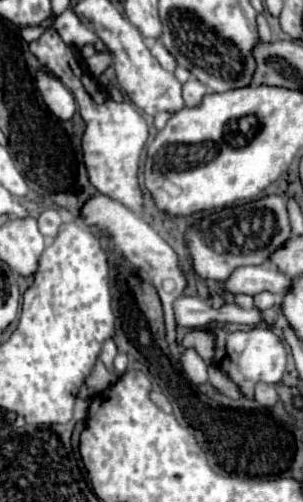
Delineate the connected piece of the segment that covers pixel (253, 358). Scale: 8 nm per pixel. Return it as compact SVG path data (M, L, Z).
M210 328L206 330L214 336L214 360L216 366L240 388L242 396L254 400L254 386L256 382L276 384L280 382L284 368L286 368L286 350L280 338L270 328L254 328L254 330L224 330L224 328Z

